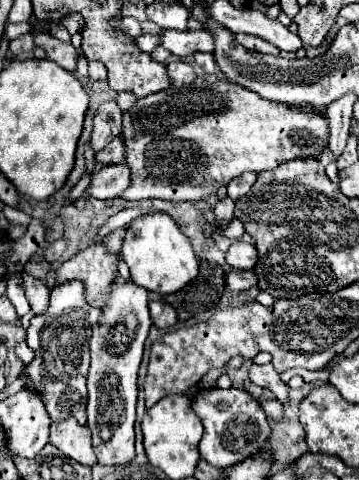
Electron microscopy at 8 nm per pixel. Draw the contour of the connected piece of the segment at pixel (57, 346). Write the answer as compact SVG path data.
M65 281L61 285L55 285L51 289L51 305L43 315L35 315L27 327L27 345L33 347L35 359L27 367L27 385L33 385L33 389L41 389L45 393L45 405L49 409L51 421L61 421L65 417L75 417L81 425L87 423L87 373L89 373L89 337L93 323L103 313L101 307L95 307L87 303L85 297L85 285L83 281Z

